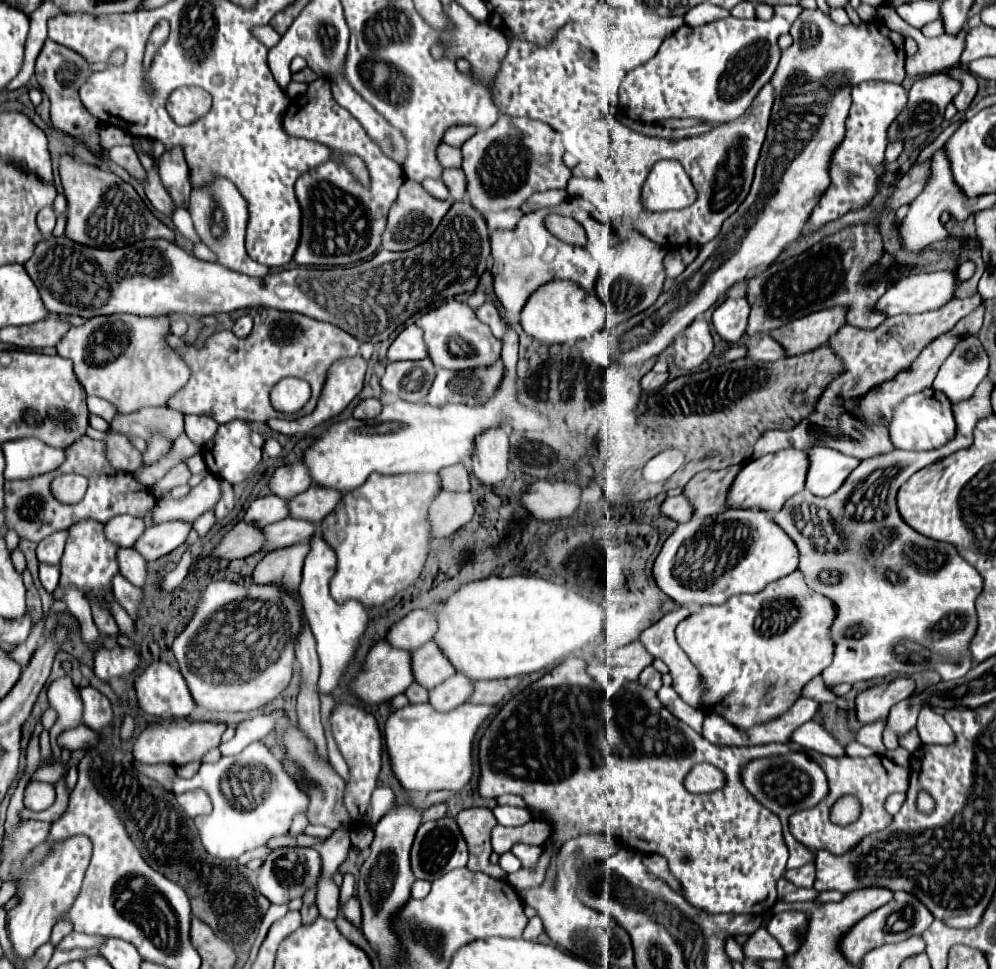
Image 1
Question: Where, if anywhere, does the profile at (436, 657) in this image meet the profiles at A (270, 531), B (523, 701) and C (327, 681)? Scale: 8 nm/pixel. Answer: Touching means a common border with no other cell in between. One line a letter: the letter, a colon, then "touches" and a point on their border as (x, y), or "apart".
A: apart
B: apart
C: apart

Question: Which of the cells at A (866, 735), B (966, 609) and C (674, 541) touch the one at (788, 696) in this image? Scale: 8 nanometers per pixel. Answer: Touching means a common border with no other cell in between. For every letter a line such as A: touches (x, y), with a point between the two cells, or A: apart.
A: apart
B: touches (832, 620)
C: touches (747, 593)

